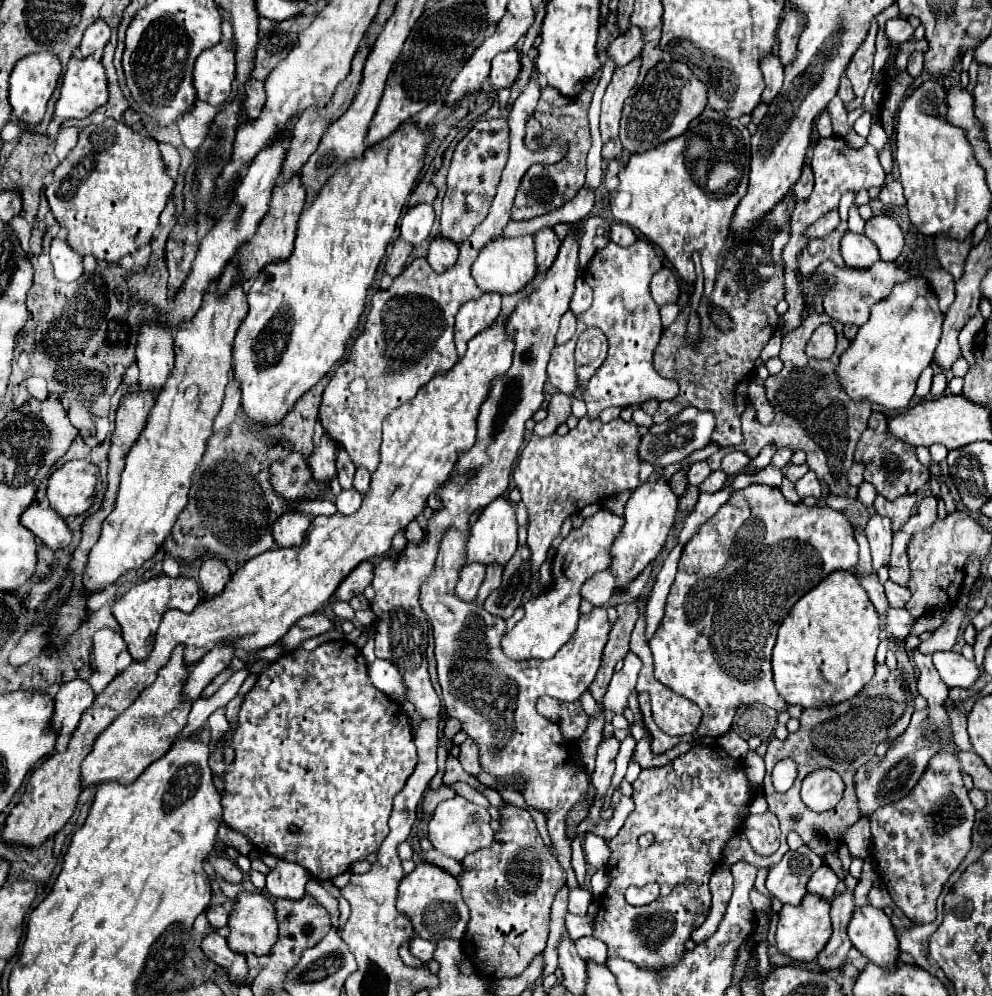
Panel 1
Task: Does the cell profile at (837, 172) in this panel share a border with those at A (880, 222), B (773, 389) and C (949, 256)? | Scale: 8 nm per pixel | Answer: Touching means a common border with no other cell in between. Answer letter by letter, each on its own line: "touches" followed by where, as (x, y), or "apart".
A: apart
B: touches (801, 289)
C: apart

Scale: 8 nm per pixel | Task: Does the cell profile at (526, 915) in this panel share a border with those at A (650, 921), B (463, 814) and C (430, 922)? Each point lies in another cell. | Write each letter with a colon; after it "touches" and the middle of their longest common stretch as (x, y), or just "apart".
A: apart
B: touches (480, 848)
C: touches (466, 905)

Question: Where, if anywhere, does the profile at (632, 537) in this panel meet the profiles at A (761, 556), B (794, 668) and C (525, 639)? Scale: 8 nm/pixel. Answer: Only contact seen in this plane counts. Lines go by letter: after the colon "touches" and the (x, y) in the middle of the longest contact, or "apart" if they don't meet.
A: apart
B: apart
C: touches (614, 542)

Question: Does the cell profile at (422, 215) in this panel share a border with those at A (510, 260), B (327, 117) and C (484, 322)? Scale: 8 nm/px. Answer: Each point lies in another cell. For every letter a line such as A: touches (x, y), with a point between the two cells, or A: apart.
A: apart
B: apart
C: apart

